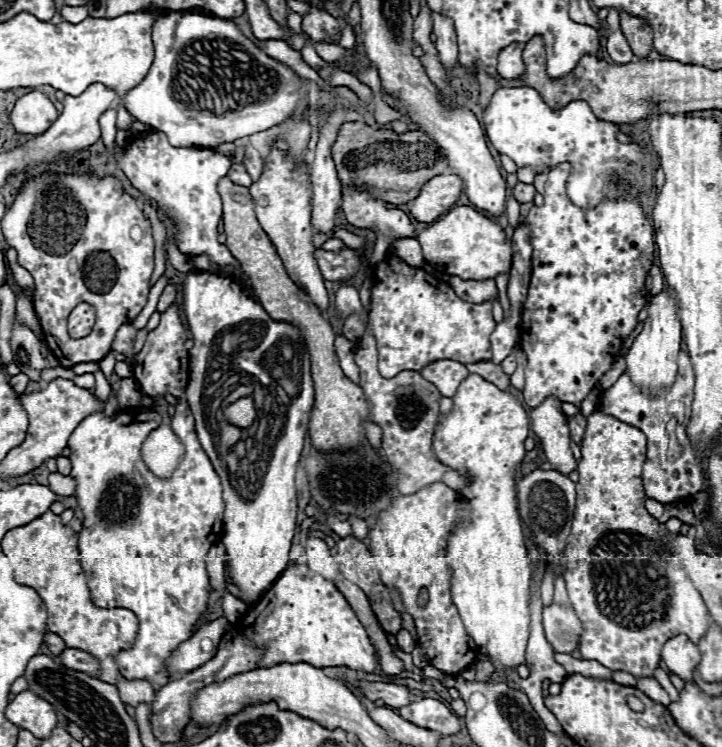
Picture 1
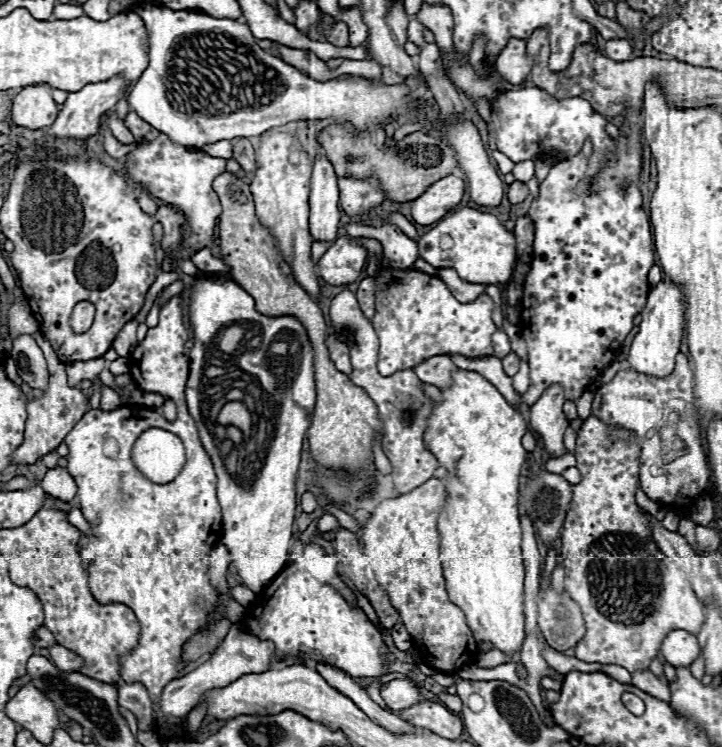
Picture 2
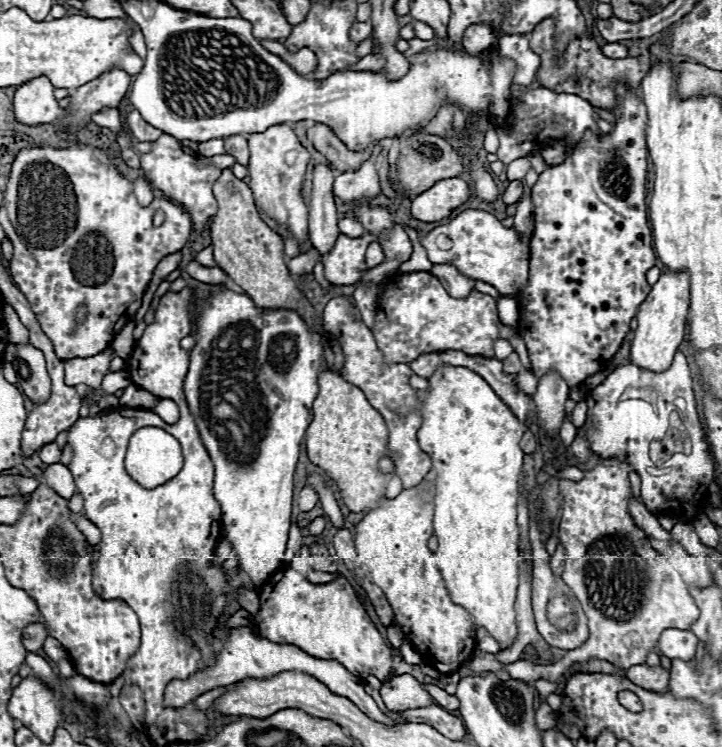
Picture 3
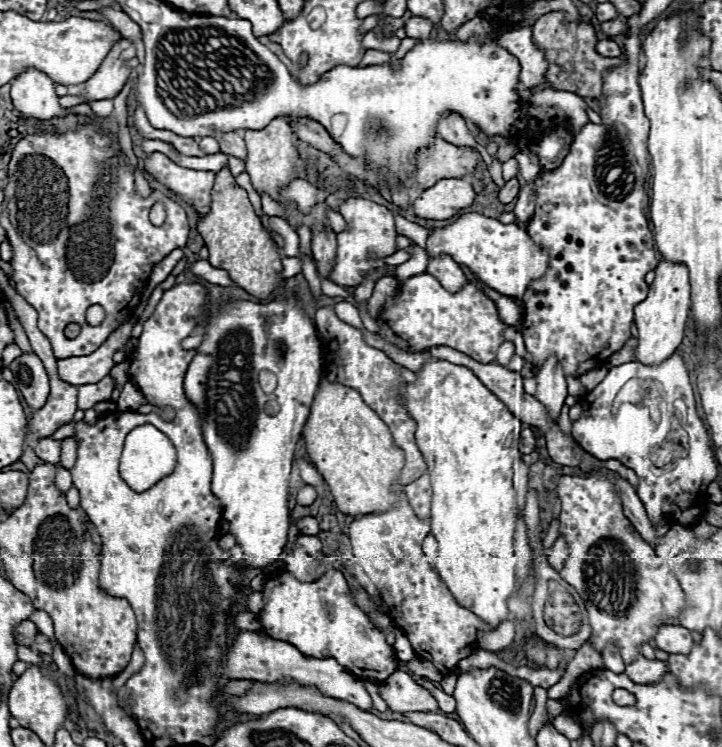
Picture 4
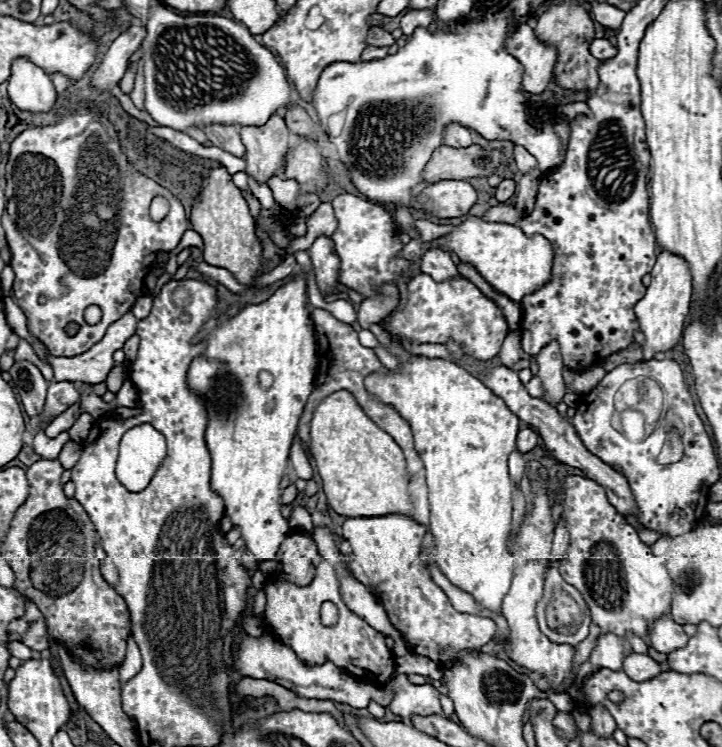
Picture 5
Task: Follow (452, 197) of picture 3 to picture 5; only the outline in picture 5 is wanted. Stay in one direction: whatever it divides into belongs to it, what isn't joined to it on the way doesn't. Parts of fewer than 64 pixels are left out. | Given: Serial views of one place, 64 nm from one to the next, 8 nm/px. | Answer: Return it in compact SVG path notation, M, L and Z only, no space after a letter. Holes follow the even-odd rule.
M440 180L422 190L418 204L438 218L458 218L476 204L476 190L466 180Z

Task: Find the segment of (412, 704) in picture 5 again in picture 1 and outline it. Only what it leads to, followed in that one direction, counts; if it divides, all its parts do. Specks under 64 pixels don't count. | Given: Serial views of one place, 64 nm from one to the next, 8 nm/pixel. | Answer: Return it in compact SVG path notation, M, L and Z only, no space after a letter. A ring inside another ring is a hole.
M374 682L374 684L362 684L362 692L370 698L382 698L386 706L398 709L398 706L406 706L406 702L412 702L416 696L410 692L408 686L402 684L386 684L386 682Z

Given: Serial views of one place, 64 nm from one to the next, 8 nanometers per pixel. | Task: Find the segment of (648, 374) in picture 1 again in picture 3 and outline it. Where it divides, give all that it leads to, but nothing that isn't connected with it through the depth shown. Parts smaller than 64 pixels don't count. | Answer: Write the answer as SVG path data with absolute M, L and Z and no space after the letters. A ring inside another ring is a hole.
M664 268L660 272L658 282L652 286L648 298L638 306L636 320L636 338L632 342L630 358L640 368L662 372L672 364L672 358L682 344L684 332L686 332L686 316L688 316L688 304L690 304L690 288L686 272L672 272Z

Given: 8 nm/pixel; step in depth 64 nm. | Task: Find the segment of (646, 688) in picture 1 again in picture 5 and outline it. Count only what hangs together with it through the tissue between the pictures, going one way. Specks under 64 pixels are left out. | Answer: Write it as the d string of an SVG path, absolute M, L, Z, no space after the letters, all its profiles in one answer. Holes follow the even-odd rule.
M630 654L624 658L624 672L634 678L636 682L644 682L650 678L656 678L660 674L660 666L656 660L652 660L646 654Z

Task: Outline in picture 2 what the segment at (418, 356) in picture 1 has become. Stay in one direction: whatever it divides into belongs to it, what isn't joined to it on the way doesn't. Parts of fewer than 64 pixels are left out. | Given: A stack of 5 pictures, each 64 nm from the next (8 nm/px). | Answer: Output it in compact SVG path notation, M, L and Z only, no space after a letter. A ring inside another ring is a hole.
M382 270L376 280L378 280L376 314L372 318L372 326L380 338L378 370L382 376L390 376L400 368L414 368L422 360L430 356L440 356L440 354L448 354L448 356L462 354L466 358L494 354L490 338L496 332L496 326L492 322L494 302L490 296L482 294L474 302L458 302L440 278L418 272L418 270L392 270L392 272Z

